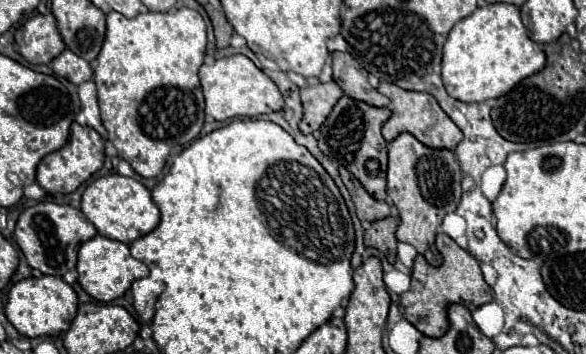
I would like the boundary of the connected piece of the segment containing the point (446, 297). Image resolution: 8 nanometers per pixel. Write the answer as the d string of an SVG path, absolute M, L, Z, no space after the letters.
M438 234L436 236L436 248L442 254L444 262L442 266L434 268L426 262L424 256L416 256L414 268L412 268L412 288L400 296L402 304L406 306L404 318L416 326L424 336L440 338L450 328L448 322L448 306L450 304L464 304L468 310L476 310L482 304L488 304L492 300L492 288L486 284L484 274L480 270L480 262L462 250L450 236Z

